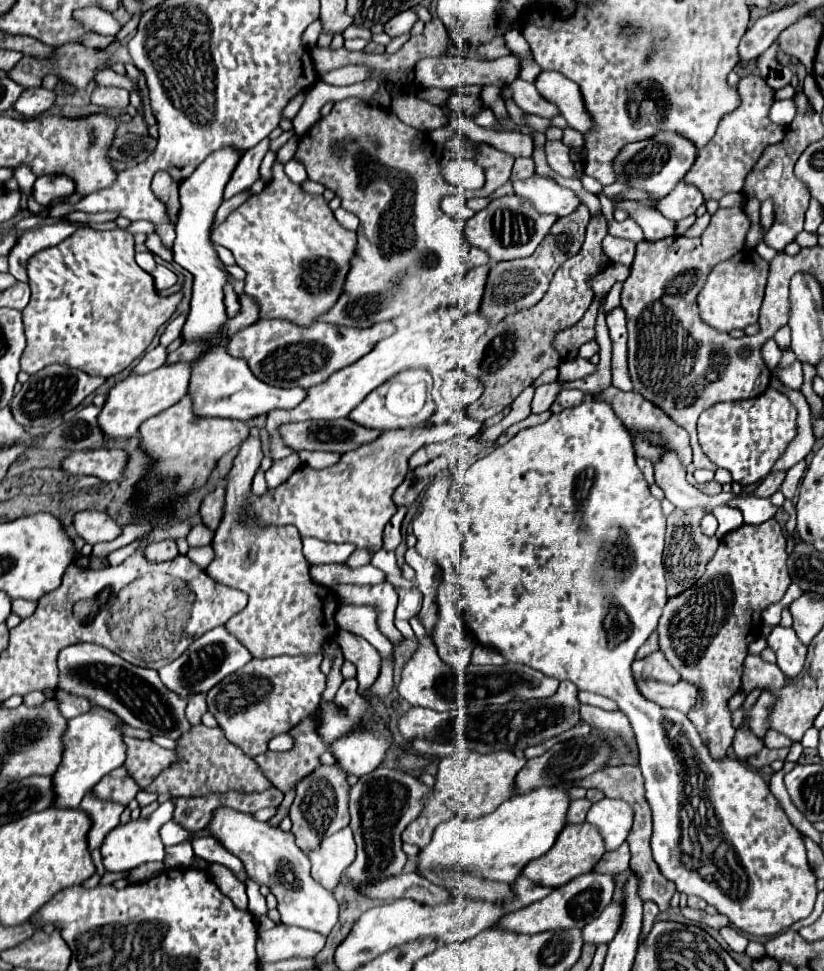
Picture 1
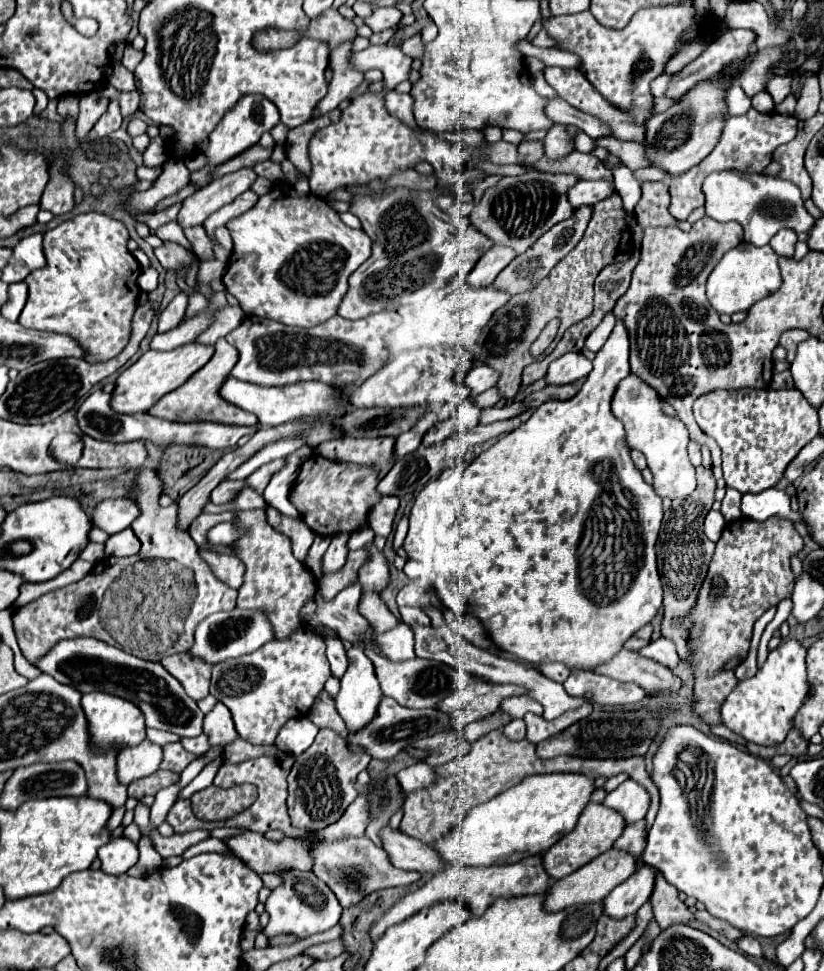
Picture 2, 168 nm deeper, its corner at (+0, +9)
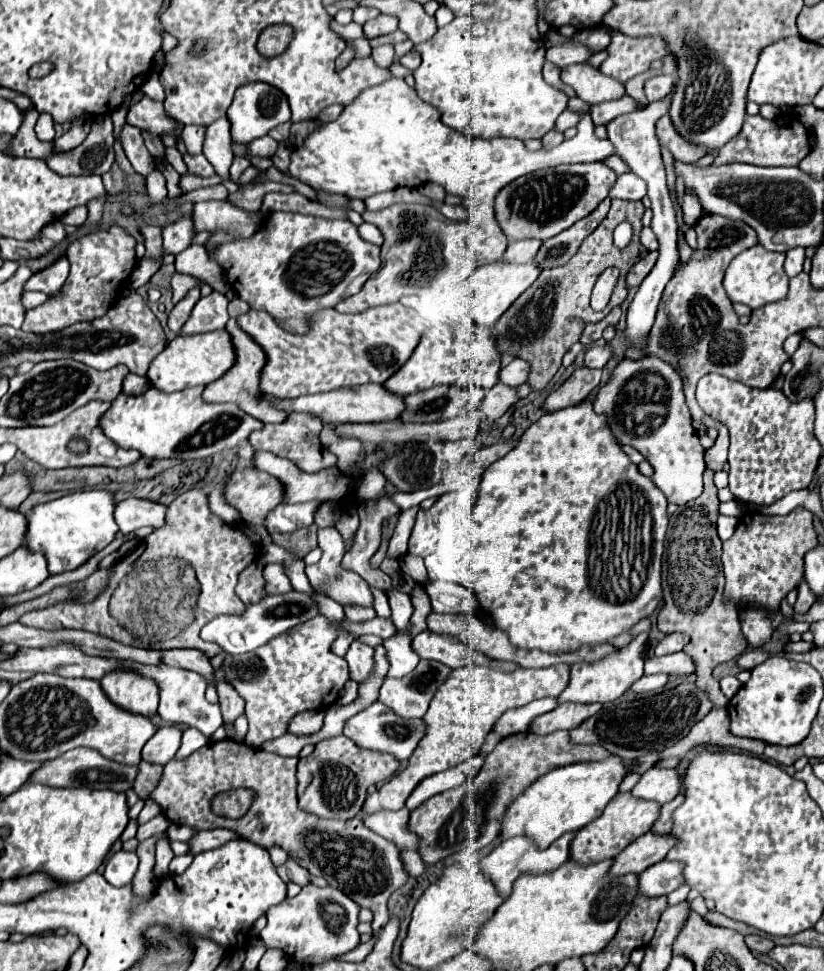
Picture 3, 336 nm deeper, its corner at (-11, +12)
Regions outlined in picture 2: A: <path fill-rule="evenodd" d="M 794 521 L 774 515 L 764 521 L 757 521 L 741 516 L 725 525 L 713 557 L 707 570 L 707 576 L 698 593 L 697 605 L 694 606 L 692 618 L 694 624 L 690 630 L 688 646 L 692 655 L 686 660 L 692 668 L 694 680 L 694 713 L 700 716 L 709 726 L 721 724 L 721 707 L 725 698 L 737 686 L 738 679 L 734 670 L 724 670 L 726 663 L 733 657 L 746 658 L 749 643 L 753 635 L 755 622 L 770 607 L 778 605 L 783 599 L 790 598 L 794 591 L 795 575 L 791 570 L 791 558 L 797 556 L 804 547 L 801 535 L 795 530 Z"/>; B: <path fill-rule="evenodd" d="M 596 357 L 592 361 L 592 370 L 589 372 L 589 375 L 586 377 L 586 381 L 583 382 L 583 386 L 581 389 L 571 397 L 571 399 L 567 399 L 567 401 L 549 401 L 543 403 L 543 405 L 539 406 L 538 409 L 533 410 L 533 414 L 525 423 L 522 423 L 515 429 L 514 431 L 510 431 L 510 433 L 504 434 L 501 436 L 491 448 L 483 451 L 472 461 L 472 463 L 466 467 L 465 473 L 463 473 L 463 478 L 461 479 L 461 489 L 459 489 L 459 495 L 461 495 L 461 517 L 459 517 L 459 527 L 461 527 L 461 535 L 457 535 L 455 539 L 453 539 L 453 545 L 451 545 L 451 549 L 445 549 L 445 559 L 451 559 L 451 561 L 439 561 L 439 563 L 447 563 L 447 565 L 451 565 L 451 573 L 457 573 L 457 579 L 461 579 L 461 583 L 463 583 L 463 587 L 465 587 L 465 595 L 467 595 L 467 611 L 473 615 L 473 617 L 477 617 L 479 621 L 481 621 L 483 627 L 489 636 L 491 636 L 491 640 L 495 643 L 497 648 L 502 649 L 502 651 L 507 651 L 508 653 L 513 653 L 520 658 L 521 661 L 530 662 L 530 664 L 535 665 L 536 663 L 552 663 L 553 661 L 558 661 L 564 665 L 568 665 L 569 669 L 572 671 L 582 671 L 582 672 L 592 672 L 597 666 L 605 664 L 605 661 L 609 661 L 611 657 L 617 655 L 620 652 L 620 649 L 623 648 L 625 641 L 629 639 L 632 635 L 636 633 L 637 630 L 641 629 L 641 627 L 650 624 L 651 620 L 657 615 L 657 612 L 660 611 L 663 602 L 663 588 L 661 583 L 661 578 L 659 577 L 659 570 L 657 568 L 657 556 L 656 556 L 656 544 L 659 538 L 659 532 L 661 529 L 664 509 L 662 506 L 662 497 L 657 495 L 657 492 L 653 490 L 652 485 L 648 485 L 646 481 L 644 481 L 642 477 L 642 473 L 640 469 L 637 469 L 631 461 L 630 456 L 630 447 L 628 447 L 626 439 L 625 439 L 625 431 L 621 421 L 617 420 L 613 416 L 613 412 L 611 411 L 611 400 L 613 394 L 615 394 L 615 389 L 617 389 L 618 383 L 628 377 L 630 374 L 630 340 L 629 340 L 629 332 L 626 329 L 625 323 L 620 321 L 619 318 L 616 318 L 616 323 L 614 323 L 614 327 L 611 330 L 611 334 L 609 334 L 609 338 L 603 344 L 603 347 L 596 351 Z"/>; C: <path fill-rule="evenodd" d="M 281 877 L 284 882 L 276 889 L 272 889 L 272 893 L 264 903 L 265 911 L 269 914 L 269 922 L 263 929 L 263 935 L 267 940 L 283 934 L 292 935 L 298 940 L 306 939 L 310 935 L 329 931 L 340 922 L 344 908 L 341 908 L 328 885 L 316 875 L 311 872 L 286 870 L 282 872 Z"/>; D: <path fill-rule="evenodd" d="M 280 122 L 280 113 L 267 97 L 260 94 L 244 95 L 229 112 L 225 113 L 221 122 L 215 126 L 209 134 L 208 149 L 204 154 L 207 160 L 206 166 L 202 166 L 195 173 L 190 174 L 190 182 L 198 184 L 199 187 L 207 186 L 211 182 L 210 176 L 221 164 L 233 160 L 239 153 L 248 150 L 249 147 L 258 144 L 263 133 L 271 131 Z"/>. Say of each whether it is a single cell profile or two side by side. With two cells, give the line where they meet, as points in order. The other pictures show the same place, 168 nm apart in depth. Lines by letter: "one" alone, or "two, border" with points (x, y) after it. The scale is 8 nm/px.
A: one
B: one
C: one
D: one

